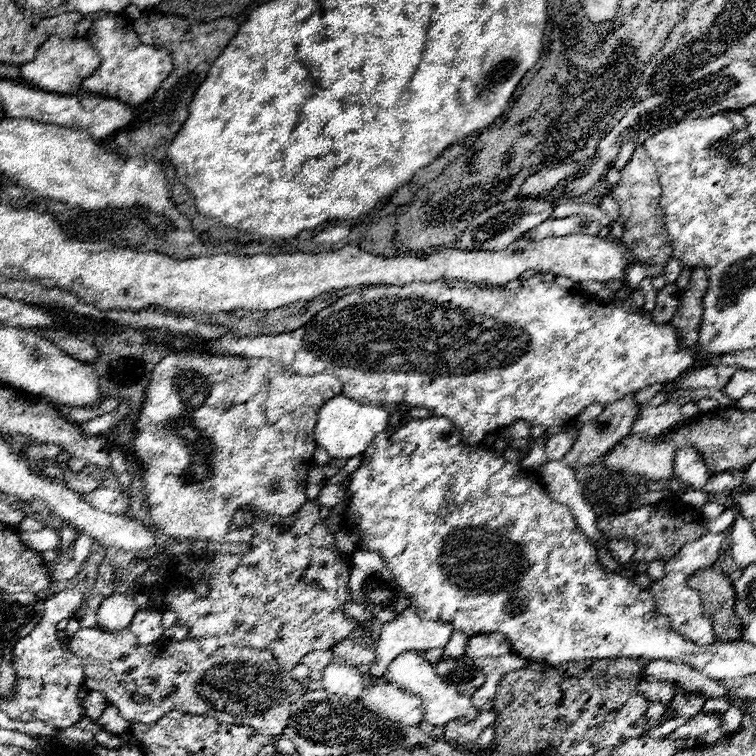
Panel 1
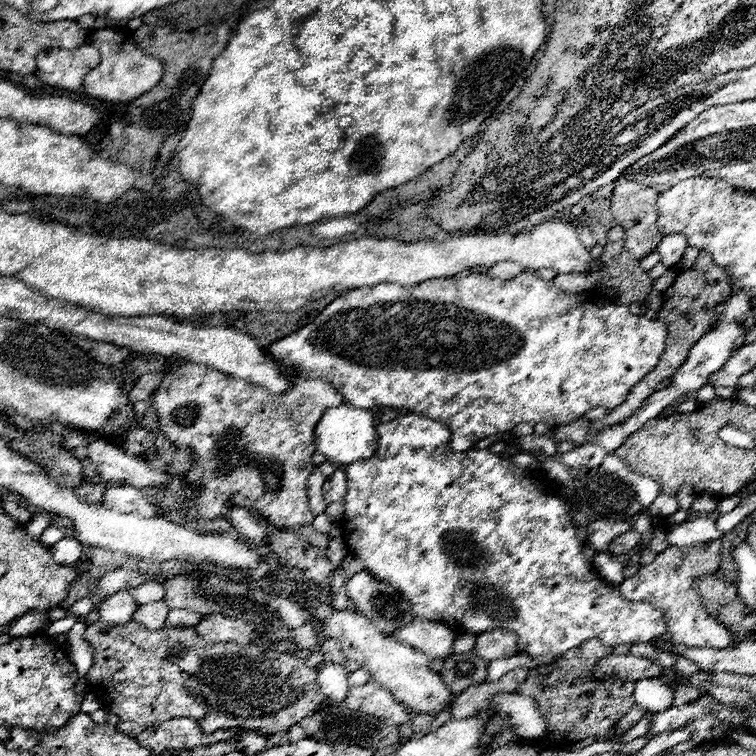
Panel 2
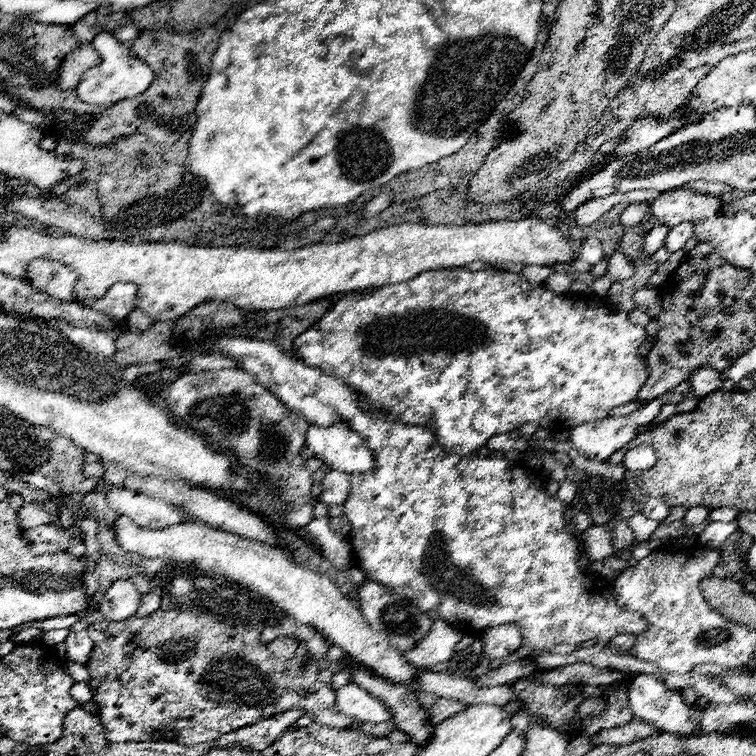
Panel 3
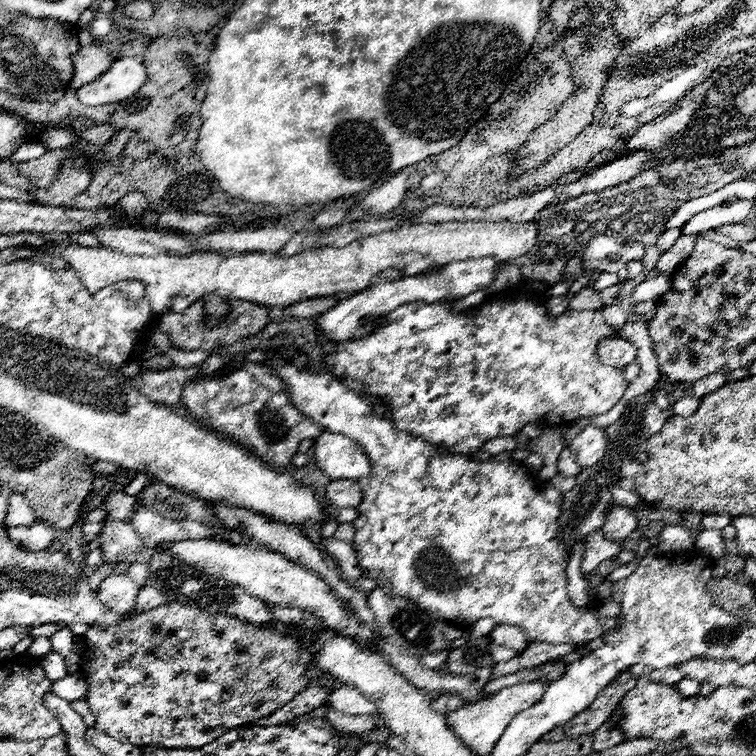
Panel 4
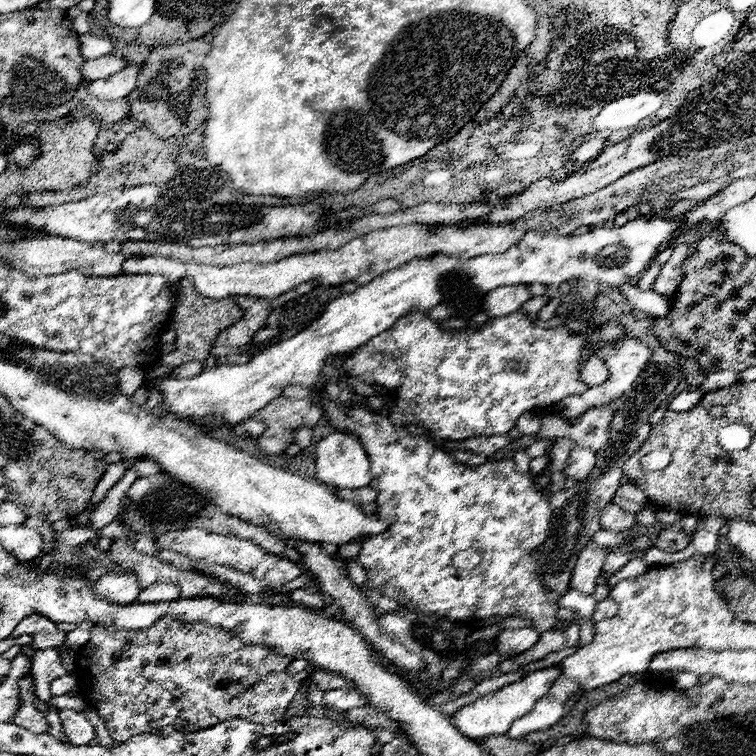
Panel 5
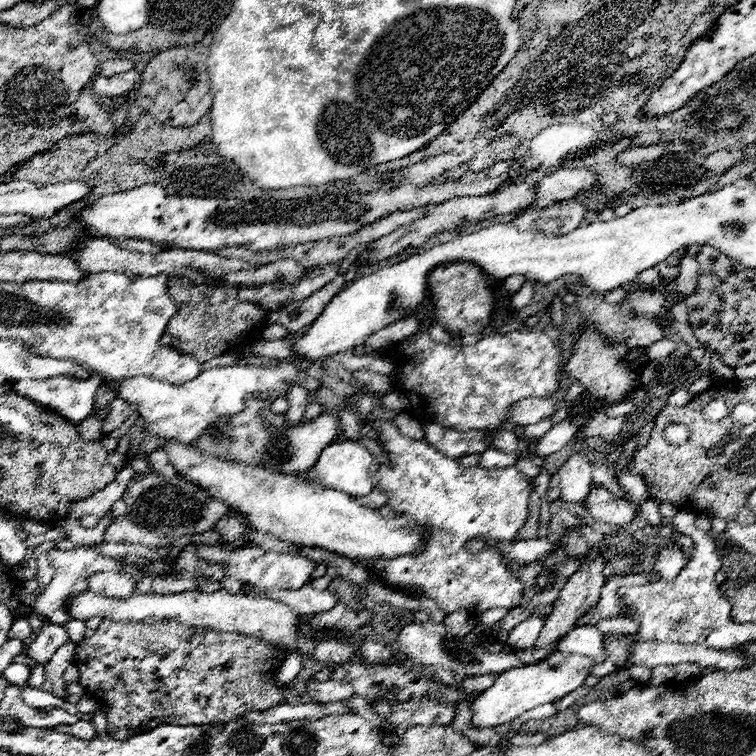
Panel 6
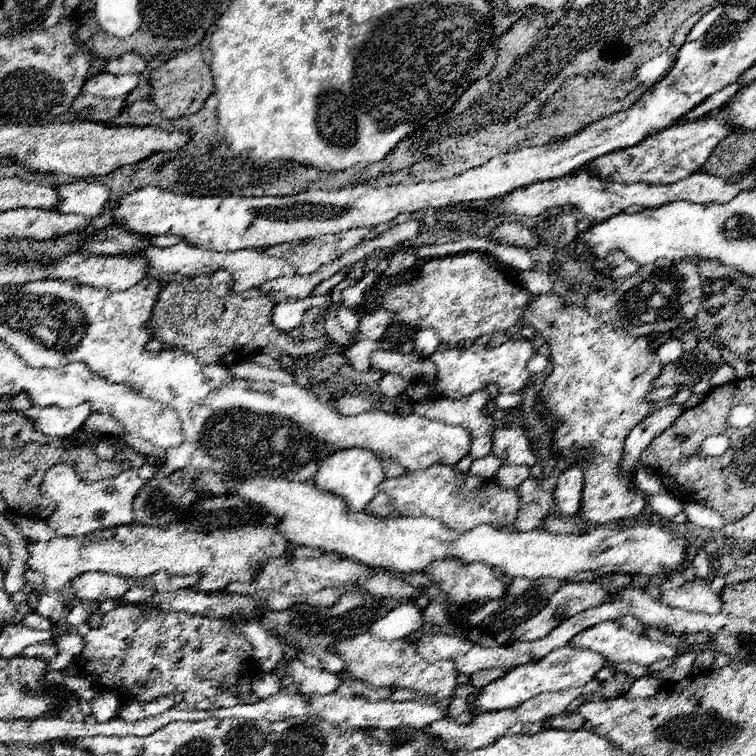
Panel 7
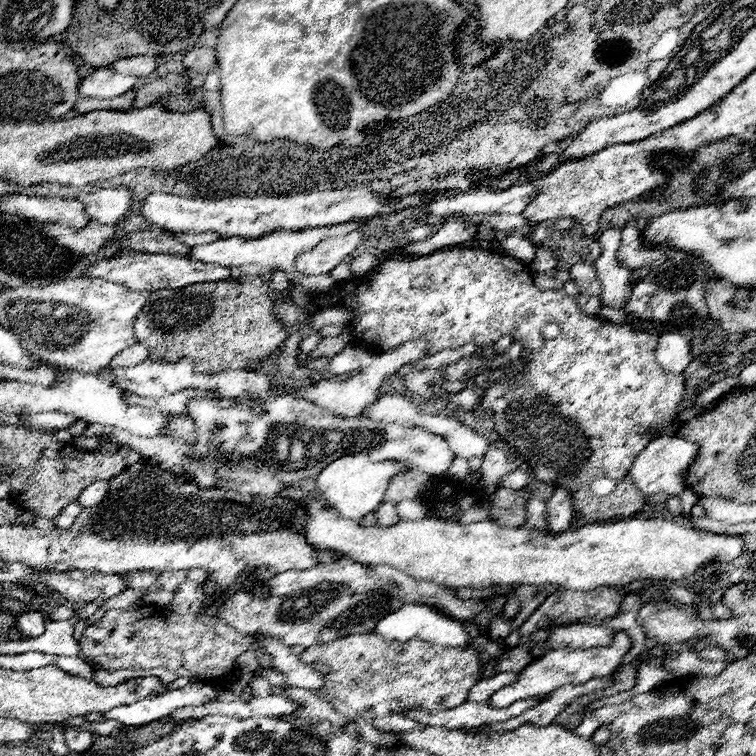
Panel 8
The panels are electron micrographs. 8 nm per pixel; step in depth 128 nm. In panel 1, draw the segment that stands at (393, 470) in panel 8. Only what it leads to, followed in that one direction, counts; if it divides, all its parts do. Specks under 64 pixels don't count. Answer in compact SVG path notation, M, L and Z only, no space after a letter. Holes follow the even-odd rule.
M338 394L326 404L320 406L318 416L316 416L316 428L314 428L314 440L320 448L324 448L332 458L354 458L366 452L370 442L386 432L390 428L390 412L384 410L384 406L374 406L374 404L360 404L344 394Z

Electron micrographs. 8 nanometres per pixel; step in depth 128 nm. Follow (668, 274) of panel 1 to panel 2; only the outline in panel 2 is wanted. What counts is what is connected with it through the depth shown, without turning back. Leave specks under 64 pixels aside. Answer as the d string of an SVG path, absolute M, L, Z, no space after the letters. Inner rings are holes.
M672 234L672 236L664 236L662 244L658 246L658 254L660 254L660 262L666 268L672 268L680 262L680 258L684 256L686 250L686 238L684 234Z

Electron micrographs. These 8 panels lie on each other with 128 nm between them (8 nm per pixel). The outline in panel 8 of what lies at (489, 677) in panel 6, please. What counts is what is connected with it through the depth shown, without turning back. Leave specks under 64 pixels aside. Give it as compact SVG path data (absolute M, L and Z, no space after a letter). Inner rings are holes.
M522 644L522 646L516 646L508 652L504 652L500 656L500 662L494 666L494 672L520 672L522 668L526 668L530 662L532 662L532 654L530 654L530 646L528 644Z

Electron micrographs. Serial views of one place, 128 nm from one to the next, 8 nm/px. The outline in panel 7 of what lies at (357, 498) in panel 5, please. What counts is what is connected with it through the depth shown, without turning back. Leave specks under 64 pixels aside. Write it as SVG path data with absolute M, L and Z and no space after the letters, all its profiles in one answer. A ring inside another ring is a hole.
M378 492L378 494L374 496L374 500L368 504L368 510L370 510L372 514L384 516L384 518L388 518L390 512L394 512L394 508L392 508L392 504L390 504L390 498L388 498L384 492Z

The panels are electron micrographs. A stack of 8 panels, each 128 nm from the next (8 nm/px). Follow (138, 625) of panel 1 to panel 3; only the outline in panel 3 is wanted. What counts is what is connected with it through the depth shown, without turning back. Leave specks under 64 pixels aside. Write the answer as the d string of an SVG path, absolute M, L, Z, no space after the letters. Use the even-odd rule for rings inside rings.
M150 592L150 594L146 594L146 596L142 598L142 604L140 604L136 616L138 616L138 618L146 618L146 616L150 616L152 612L156 612L158 608L160 608L160 594Z

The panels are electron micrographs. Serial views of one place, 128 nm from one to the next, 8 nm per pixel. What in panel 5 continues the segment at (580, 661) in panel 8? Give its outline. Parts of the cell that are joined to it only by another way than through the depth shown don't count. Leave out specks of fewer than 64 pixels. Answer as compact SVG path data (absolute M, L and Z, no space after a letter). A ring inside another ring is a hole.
M550 666L550 668L544 668L544 670L536 670L536 672L528 672L522 680L518 682L512 682L504 688L500 688L498 692L492 692L484 698L478 698L476 702L472 704L466 704L466 708L460 708L450 720L452 724L470 740L474 742L482 742L484 738L490 738L490 736L502 736L508 732L510 724L524 716L526 712L530 712L534 708L534 704L550 690L550 686L554 684L554 680L560 676L560 668L558 666Z

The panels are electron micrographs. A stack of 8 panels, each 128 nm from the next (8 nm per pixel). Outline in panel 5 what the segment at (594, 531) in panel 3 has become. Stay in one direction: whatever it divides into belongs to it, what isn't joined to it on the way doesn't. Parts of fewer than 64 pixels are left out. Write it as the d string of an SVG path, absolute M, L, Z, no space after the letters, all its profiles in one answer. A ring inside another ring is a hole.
M594 542L586 544L586 548L580 552L578 562L572 570L570 586L584 592L584 594L592 594L596 588L596 578L600 576L606 556L608 556L608 548L602 548Z

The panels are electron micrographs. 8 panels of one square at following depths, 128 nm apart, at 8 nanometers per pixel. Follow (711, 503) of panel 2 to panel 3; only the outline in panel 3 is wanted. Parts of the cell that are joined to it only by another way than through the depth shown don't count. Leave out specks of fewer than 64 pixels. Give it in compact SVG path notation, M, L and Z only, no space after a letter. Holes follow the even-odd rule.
M702 506L690 508L690 510L686 512L686 516L684 516L684 524L686 524L686 526L698 526L698 524L702 524L702 522L708 518L708 514L710 514L708 508L702 508Z

